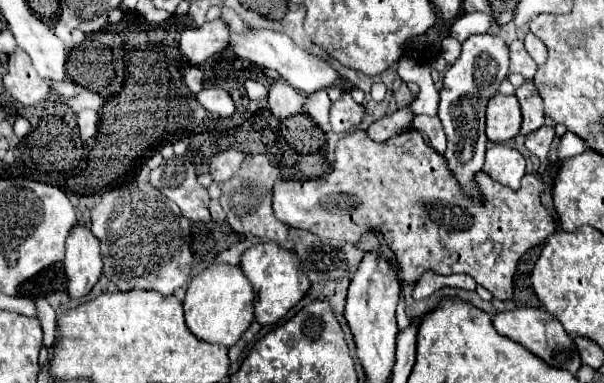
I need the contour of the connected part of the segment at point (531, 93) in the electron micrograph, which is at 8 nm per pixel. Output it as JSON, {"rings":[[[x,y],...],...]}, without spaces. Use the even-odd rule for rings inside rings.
{"rings":[[[531,80],[523,82],[523,86],[517,88],[515,96],[519,98],[521,112],[523,112],[521,134],[529,134],[529,132],[541,128],[543,120],[545,120],[545,114],[543,114],[543,100],[541,100],[535,84]]]}

